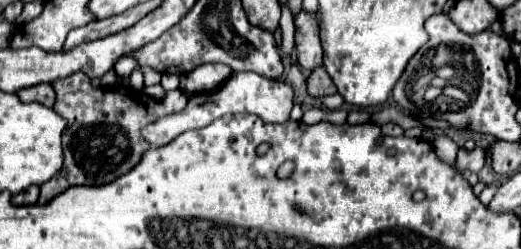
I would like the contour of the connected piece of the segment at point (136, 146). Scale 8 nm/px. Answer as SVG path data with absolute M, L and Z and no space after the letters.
M82 71L52 81L52 87L56 91L54 111L68 119L68 127L64 129L62 137L64 167L56 177L40 185L40 205L48 203L52 197L72 185L104 185L130 171L140 161L142 153L150 147L142 139L140 129L160 115L184 109L188 103L186 93L180 89L168 91L166 97L158 101L144 91L136 91L130 85L112 85L102 89L92 87L92 79L88 79L88 75L82 75Z

